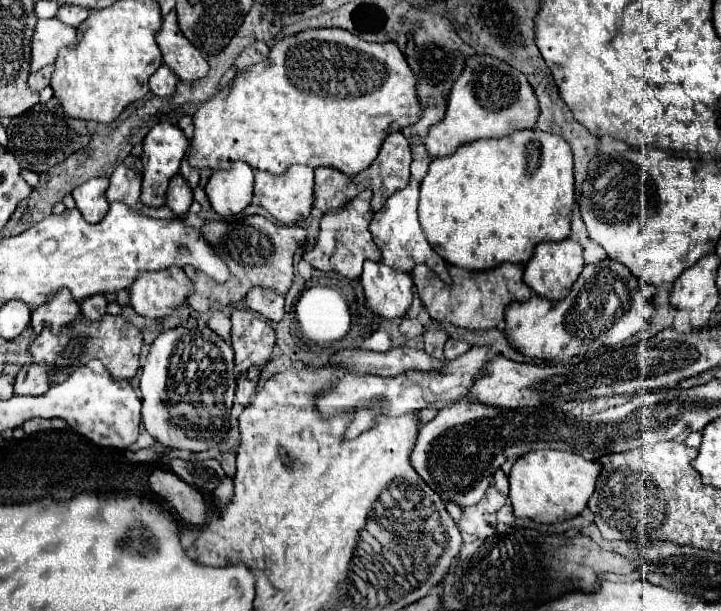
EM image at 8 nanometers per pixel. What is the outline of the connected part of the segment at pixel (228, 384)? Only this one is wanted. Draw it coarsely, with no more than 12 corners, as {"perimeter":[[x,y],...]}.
{"perimeter":[[210,328],[164,330],[140,376],[168,448],[226,438],[234,352]]}

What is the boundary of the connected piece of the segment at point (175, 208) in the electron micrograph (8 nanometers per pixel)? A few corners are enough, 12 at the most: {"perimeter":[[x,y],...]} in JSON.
{"perimeter":[[178,174],[170,180],[166,206],[182,216],[192,204],[192,190]]}

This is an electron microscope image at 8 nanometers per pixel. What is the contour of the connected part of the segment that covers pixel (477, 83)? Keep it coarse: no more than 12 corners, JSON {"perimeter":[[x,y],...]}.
{"perimeter":[[468,56],[448,110],[428,130],[432,158],[472,140],[534,128],[522,72]]}

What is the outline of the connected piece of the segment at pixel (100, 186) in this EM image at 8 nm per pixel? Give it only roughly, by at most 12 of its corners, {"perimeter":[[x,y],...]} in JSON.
{"perimeter":[[90,178],[72,196],[84,220],[98,224],[110,204],[108,178]]}

